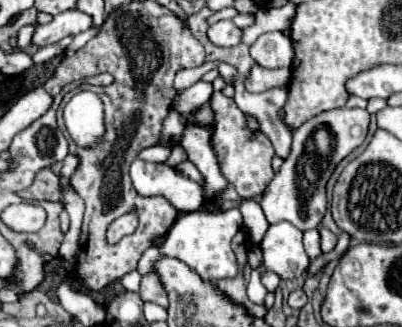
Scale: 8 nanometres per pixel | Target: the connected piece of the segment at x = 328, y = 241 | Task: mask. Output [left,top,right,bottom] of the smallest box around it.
[321,227,337,253]

